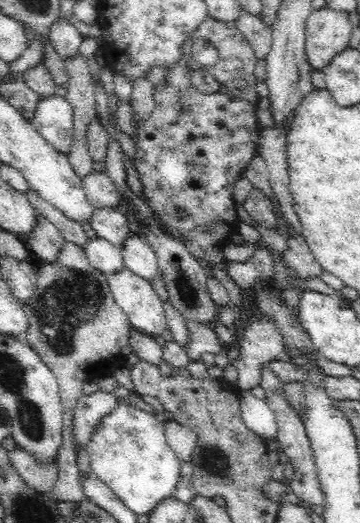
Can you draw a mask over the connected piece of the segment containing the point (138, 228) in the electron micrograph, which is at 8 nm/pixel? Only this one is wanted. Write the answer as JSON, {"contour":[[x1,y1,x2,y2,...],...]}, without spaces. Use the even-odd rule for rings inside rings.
{"contour":[[206,20,180,45,180,57,167,66,168,73,162,85,154,85,150,93,154,100,150,115,136,119,137,113,134,111,132,114,136,131,136,135,131,137,136,147,133,164,142,183,140,197,154,215,150,215,150,219,144,217,128,199,122,199,114,209,126,219,130,235,148,244,146,230,154,233,156,229,180,243,212,277,209,271,227,272,230,267,224,249,232,244,230,235,239,233,240,224,233,199,234,185,258,155,260,127,255,108,260,98,254,89,257,61,253,47,234,22],[200,37,210,39,219,51,216,65,206,72,222,85,243,78,247,81,244,91,236,91,233,87,227,94,198,91,191,75,200,68,190,56,190,47],[178,209,189,216,181,218]]}

